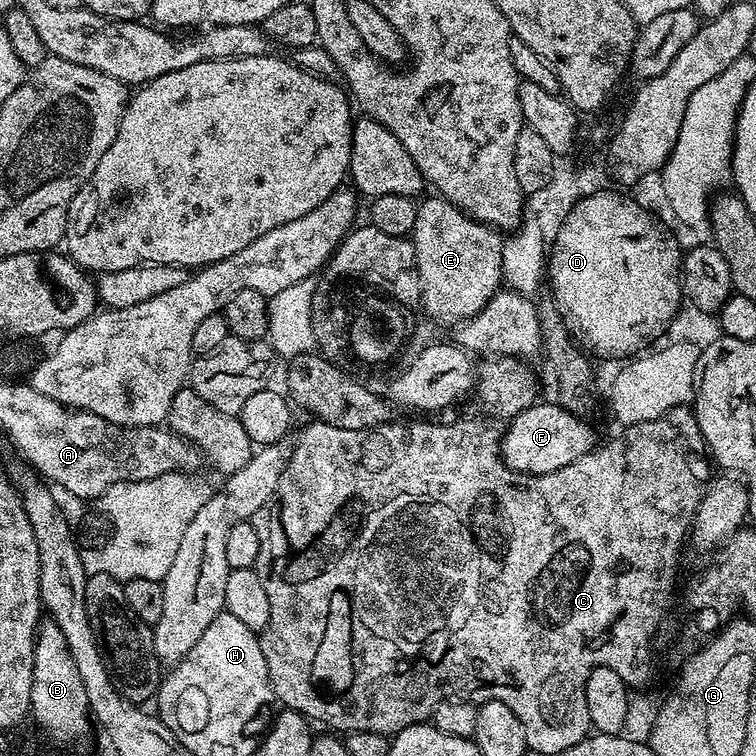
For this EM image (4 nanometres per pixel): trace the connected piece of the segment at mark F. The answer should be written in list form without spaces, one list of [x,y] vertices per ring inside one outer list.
[[[559,403],[531,404],[508,421],[502,432],[500,455],[504,457],[504,465],[515,472],[525,472],[528,476],[541,476],[562,470],[562,466],[570,466],[570,462],[582,458],[582,454],[597,447],[596,432],[588,423],[585,417],[567,412]]]

